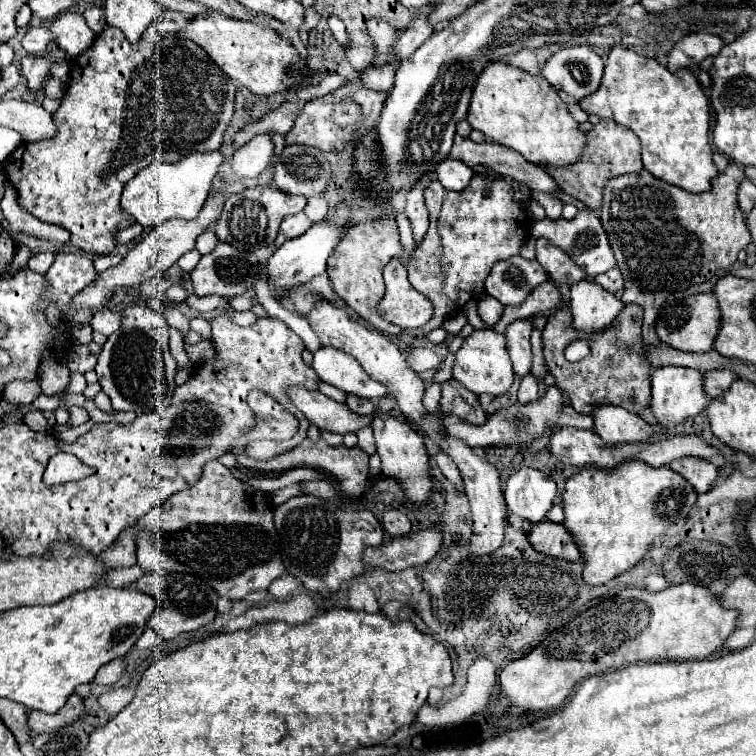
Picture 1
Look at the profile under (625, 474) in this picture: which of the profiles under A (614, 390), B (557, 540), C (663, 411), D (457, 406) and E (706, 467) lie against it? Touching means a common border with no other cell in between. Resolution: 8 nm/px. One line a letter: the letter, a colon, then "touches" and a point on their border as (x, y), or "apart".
A: apart
B: touches (575, 540)
C: apart
D: apart
E: touches (685, 479)

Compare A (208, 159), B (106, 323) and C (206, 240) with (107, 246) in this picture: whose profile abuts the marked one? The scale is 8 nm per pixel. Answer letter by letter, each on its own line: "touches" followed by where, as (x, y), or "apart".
A: touches (149, 165)
B: apart
C: apart

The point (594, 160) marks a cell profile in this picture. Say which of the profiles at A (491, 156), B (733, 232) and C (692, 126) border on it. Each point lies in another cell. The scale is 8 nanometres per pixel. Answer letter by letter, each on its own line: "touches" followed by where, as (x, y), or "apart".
A: touches (552, 176)
B: touches (612, 179)
C: touches (633, 133)

